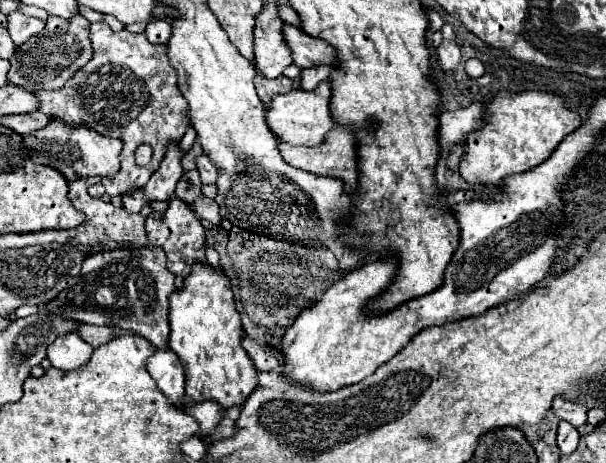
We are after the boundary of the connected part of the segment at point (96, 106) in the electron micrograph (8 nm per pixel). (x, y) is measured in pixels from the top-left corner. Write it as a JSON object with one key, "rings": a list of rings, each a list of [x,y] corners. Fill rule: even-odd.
{"rings":[[[104,21],[90,25],[90,39],[92,39],[92,47],[94,47],[94,55],[92,55],[90,63],[86,63],[86,67],[82,67],[82,71],[78,71],[78,75],[74,75],[74,79],[70,79],[70,83],[66,83],[66,87],[58,89],[58,91],[38,91],[34,95],[38,95],[38,109],[44,115],[60,117],[68,125],[86,125],[106,137],[116,137],[116,139],[124,141],[122,153],[126,155],[126,163],[120,163],[118,175],[102,177],[102,185],[108,195],[124,195],[124,193],[142,189],[146,185],[146,181],[158,169],[162,155],[166,155],[166,147],[170,145],[170,139],[180,141],[184,137],[184,133],[190,125],[188,123],[188,103],[182,97],[182,93],[178,91],[176,71],[168,63],[166,45],[150,43],[144,33],[136,35],[126,29],[114,33]],[[142,143],[152,147],[152,163],[146,167],[138,167],[138,163],[134,161],[136,147]]]}

